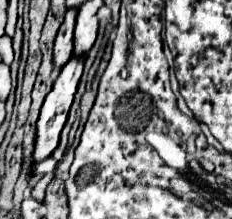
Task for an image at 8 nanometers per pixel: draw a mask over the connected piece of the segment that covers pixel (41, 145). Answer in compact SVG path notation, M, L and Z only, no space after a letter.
M72 56L70 62L60 70L58 80L54 82L52 90L48 92L40 118L36 122L36 142L34 142L34 154L32 154L32 172L34 168L52 156L52 152L58 148L60 132L68 120L68 110L72 106L80 76L84 68L84 58Z

